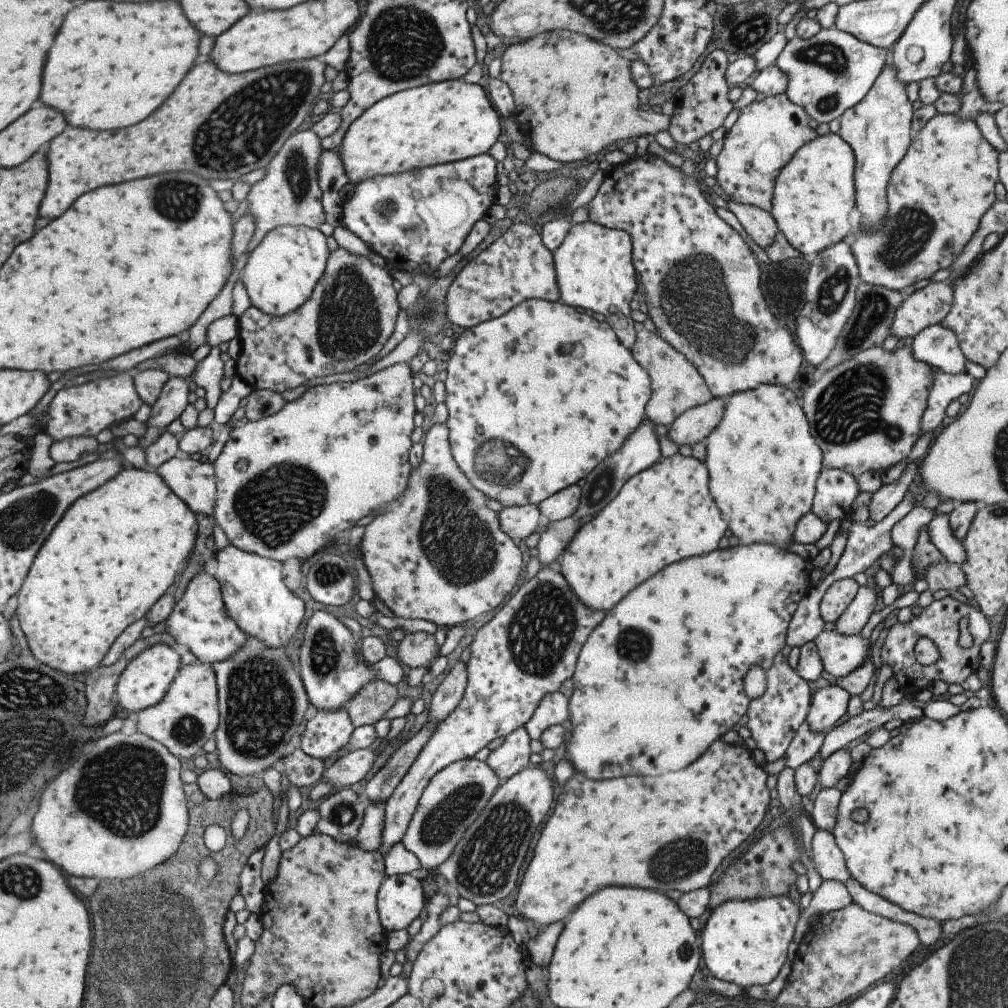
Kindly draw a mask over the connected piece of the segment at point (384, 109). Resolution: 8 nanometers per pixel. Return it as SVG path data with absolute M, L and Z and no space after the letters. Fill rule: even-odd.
M461 79L397 91L369 106L355 122L351 122L335 153L339 154L345 176L353 185L373 176L398 175L479 156L497 142L500 133L496 109L489 101L479 84L465 83Z

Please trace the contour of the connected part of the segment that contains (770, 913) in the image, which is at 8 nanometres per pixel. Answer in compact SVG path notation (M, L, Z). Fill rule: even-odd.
M788 896L762 897L757 900L730 900L720 904L709 913L703 928L700 928L700 957L717 980L736 984L740 989L769 984L777 976L786 960L787 946L791 942L795 924L799 918L799 904Z

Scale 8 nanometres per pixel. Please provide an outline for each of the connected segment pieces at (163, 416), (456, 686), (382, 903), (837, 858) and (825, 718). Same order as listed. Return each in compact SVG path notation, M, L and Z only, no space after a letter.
M169 377L163 384L157 400L150 406L150 413L145 423L145 432L137 438L137 446L144 448L151 442L155 442L166 430L167 425L179 418L179 415L187 402L189 396L188 379L181 377Z
M456 660L435 688L429 702L429 716L426 720L429 724L440 723L459 704L467 680L465 665Z
M414 873L385 876L376 894L380 925L386 933L407 928L423 908L423 891Z
M815 829L811 840L811 865L821 880L839 880L844 883L850 878L842 852L835 844L831 832Z
M834 681L815 690L806 714L807 725L813 732L826 733L845 714L849 697L850 694L839 688Z

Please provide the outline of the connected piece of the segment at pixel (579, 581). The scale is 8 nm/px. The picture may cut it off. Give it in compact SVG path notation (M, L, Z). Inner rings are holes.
M677 453L628 478L619 494L576 530L557 560L556 569L565 578L577 600L591 610L605 613L637 584L641 584L667 564L717 549L717 542L725 534L727 524L723 522L719 509L707 490L707 476L704 462L699 462L692 455L682 456Z

